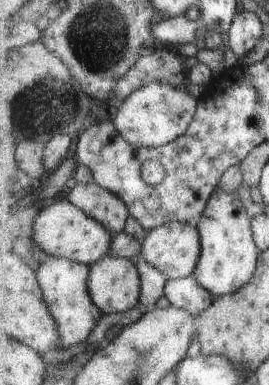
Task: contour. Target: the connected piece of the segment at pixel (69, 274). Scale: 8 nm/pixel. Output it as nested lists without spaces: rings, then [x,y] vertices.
[[[42,256],[38,258],[37,269],[40,285],[44,287],[48,305],[52,307],[52,313],[60,327],[60,337],[62,337],[60,348],[70,349],[78,344],[89,343],[91,335],[104,315],[90,291],[91,267],[71,259]]]

